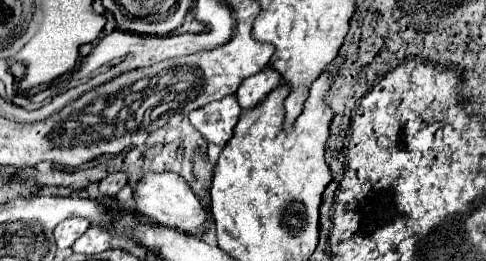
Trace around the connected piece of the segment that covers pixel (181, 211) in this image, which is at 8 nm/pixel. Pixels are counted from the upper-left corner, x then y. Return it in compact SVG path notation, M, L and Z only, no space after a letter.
M174 171L142 175L134 185L134 209L140 215L154 219L156 223L178 227L188 233L200 235L200 233L208 231L208 211L204 211L204 207L200 205L200 201L196 199L194 191L192 191L192 187Z

